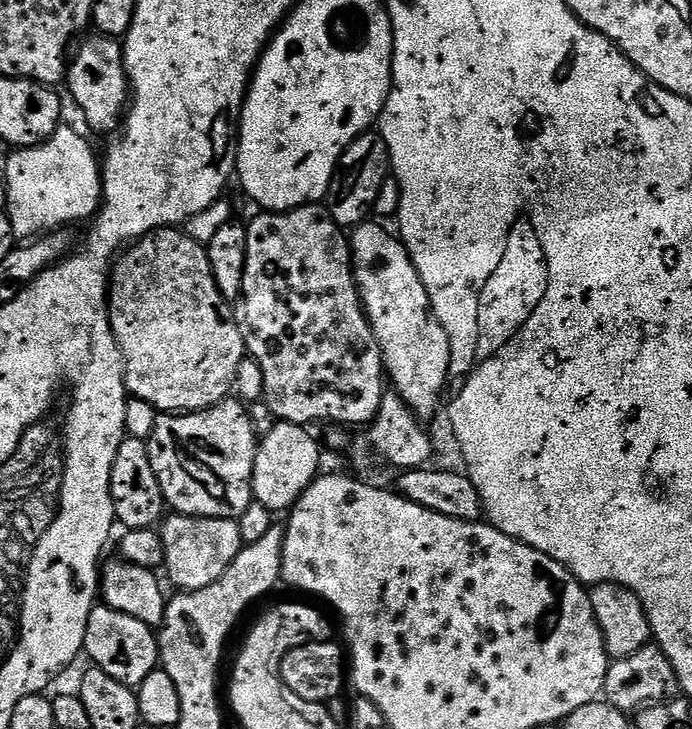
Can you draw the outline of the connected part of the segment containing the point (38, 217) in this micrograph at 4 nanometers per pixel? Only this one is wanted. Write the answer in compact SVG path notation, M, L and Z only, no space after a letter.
M61 126L49 140L29 148L17 148L11 154L2 168L8 195L6 211L12 232L21 241L72 226L68 224L75 220L87 221L100 211L104 195L102 164L98 152L96 156L91 142L82 133Z

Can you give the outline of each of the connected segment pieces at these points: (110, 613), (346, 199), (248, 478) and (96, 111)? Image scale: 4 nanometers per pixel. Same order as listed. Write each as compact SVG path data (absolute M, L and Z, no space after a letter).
M103 606L92 609L90 622L86 626L84 652L92 659L91 663L95 667L133 690L139 688L146 674L157 671L160 664L157 633L138 622L138 618L130 618L130 614L122 614L118 610Z
M369 130L363 136L359 136L336 163L336 173L330 182L326 197L329 214L345 230L365 223L373 215L378 190L382 190L382 182L389 179L389 176L390 165L386 142L375 131Z
M229 398L215 404L213 408L204 408L200 412L157 415L156 425L146 443L150 454L150 466L154 466L154 478L158 478L164 503L173 513L236 520L244 513L246 506L254 503L252 471L258 435L252 429L248 408L239 399Z
M92 34L84 39L75 45L71 53L66 89L68 88L72 95L73 102L80 107L85 122L94 131L115 133L121 127L130 103L130 85L124 69L124 50L119 39L103 34Z

